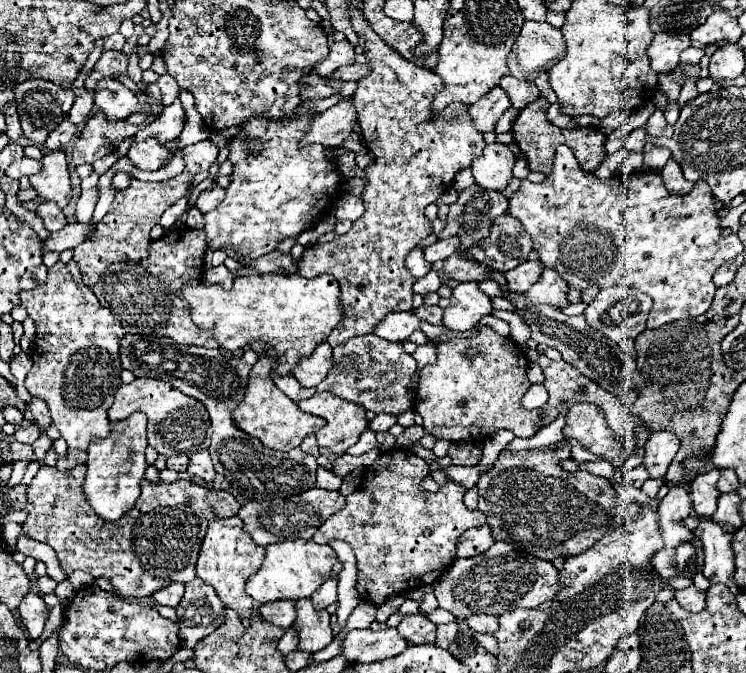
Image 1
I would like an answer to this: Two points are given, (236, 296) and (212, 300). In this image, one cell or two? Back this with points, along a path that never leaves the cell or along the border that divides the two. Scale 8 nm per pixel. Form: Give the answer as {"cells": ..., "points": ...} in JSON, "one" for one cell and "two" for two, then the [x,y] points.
{"cells":"one","points":[[225,305]]}

